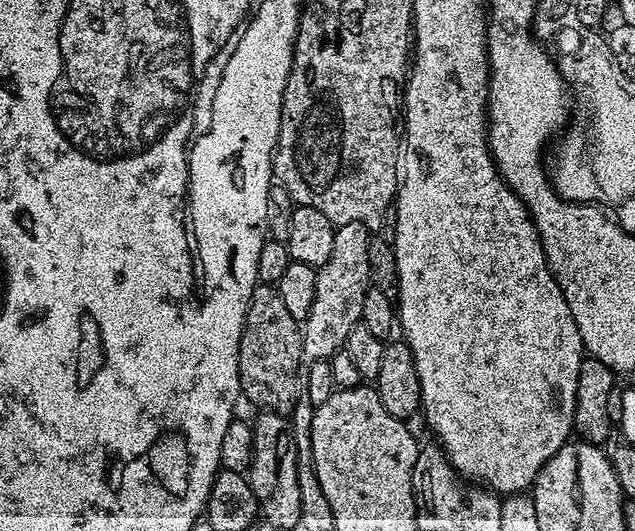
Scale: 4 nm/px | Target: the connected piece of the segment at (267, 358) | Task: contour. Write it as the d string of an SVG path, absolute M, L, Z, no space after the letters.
M259 283L254 289L244 318L244 330L240 338L238 373L241 395L255 404L255 409L275 412L289 417L300 399L300 354L302 353L302 325L292 318L280 302L277 287Z

